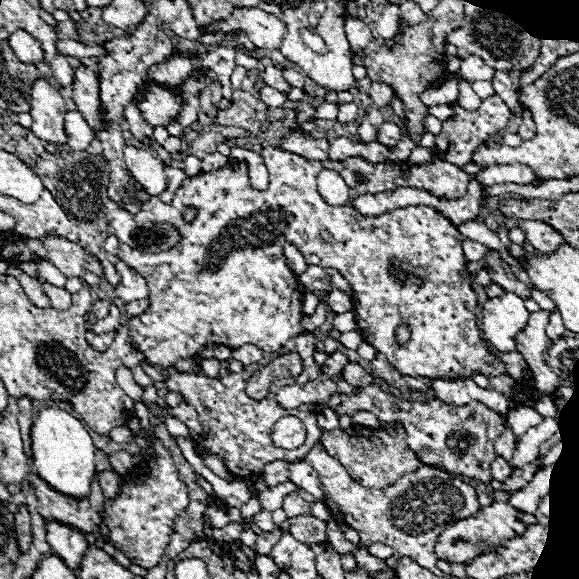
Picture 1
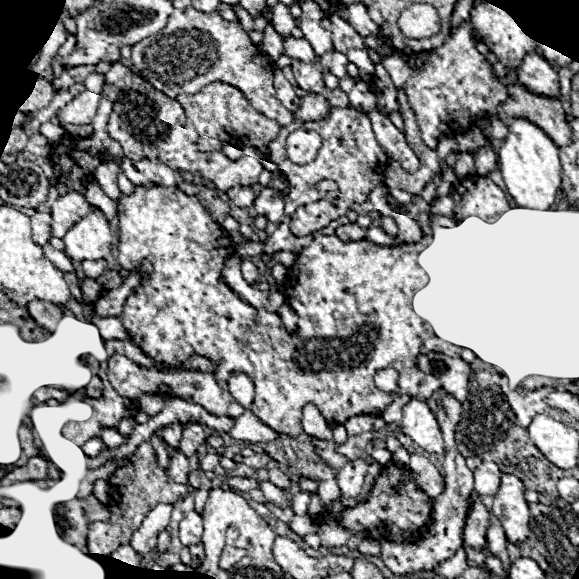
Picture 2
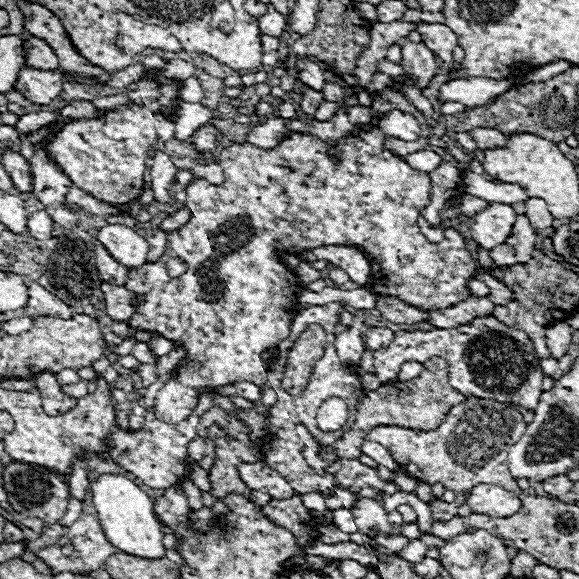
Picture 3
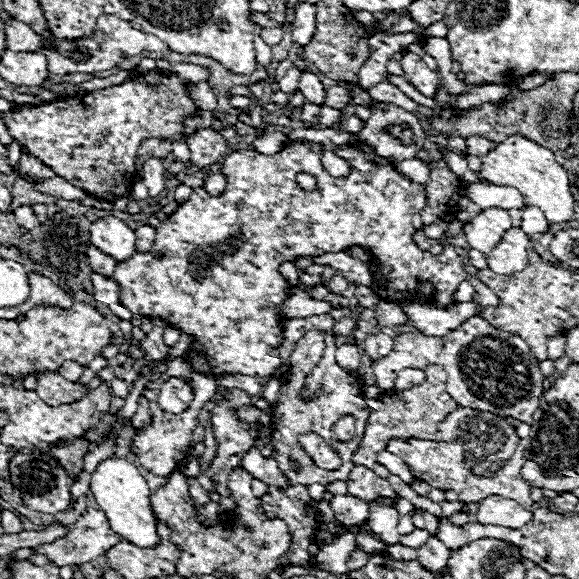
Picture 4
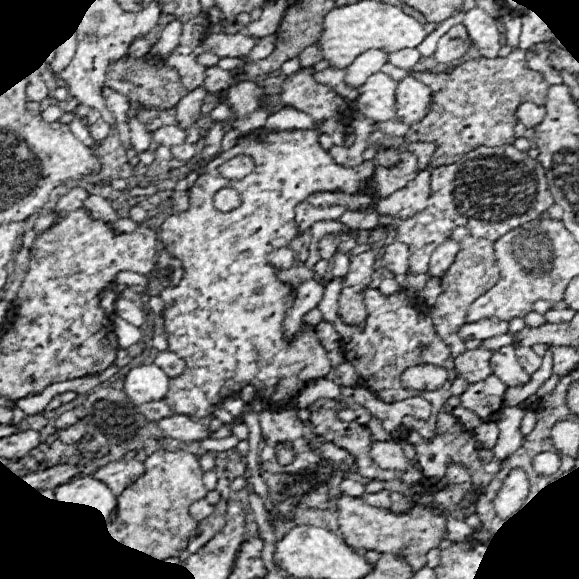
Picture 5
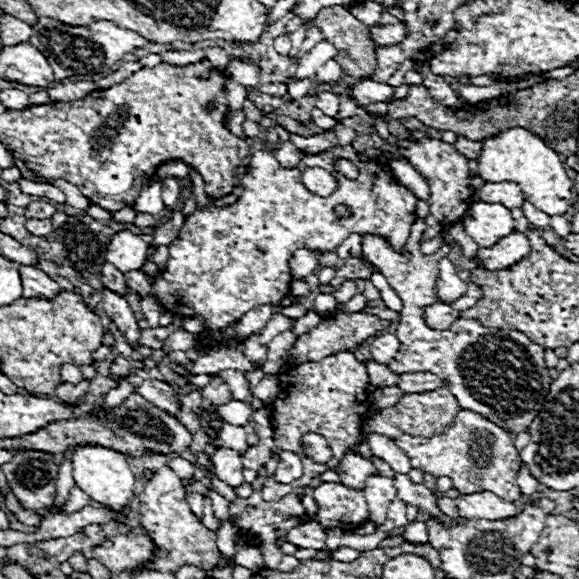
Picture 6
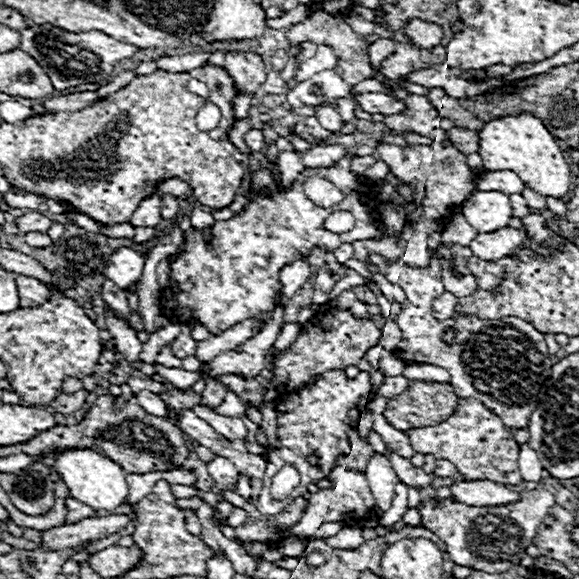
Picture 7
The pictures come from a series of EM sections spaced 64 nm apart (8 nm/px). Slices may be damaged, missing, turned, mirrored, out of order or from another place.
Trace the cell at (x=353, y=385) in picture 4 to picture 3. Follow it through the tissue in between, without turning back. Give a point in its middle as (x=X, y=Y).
(x=287, y=433)

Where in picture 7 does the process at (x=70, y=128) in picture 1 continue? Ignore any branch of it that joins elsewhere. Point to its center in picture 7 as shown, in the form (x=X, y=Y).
(x=34, y=240)

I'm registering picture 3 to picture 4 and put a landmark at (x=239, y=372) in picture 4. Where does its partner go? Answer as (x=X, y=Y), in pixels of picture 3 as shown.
(x=237, y=381)

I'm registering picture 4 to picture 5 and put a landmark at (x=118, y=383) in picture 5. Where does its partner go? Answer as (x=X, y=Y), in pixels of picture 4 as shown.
(x=98, y=223)

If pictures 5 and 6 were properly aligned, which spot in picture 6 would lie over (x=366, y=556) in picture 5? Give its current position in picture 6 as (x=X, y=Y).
(x=143, y=525)

